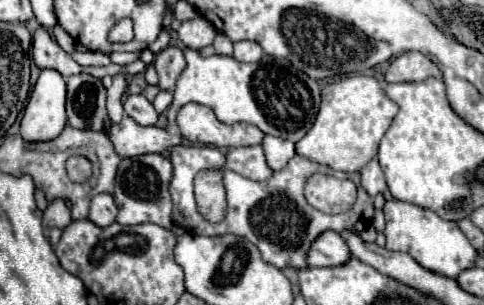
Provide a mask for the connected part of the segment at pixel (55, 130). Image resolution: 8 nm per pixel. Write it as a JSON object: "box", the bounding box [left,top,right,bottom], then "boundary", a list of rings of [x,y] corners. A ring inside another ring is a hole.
{"box":[20,69,66,141],"boundary":[[[42,69],[28,97],[20,135],[24,141],[48,141],[66,127],[66,83],[54,69]]]}

